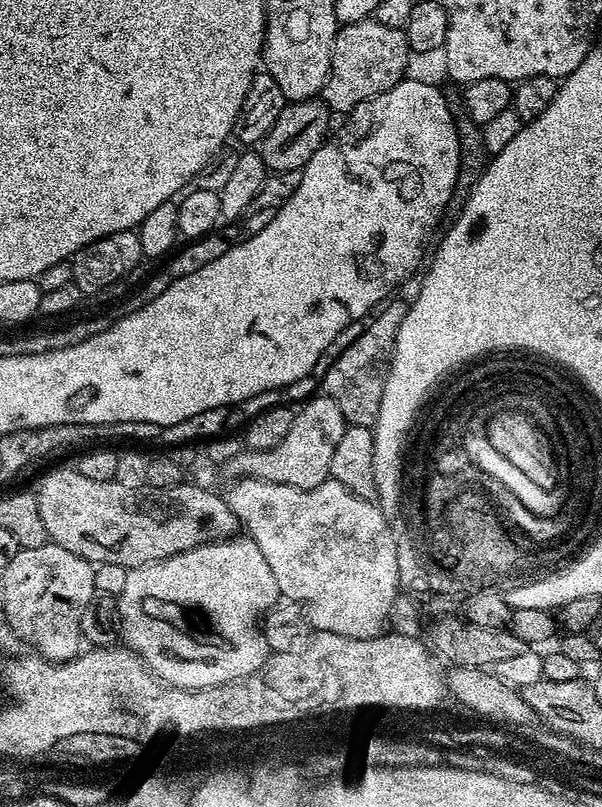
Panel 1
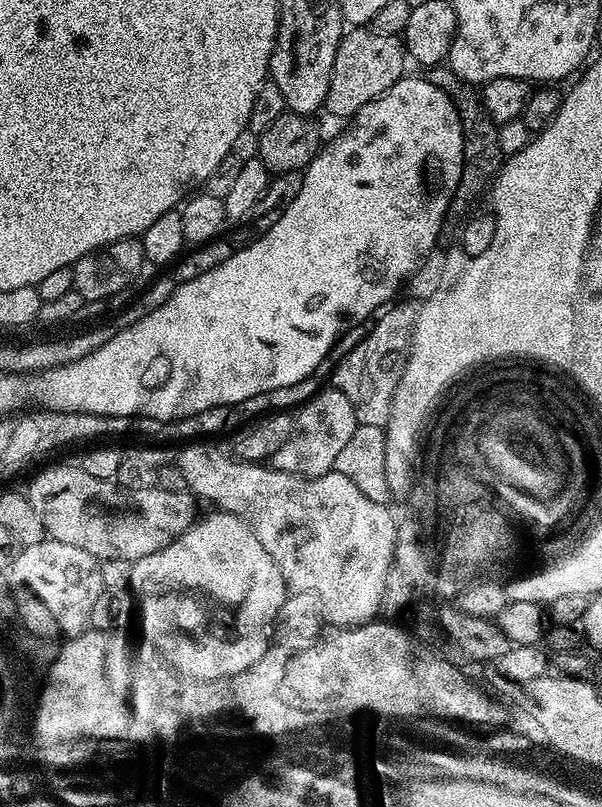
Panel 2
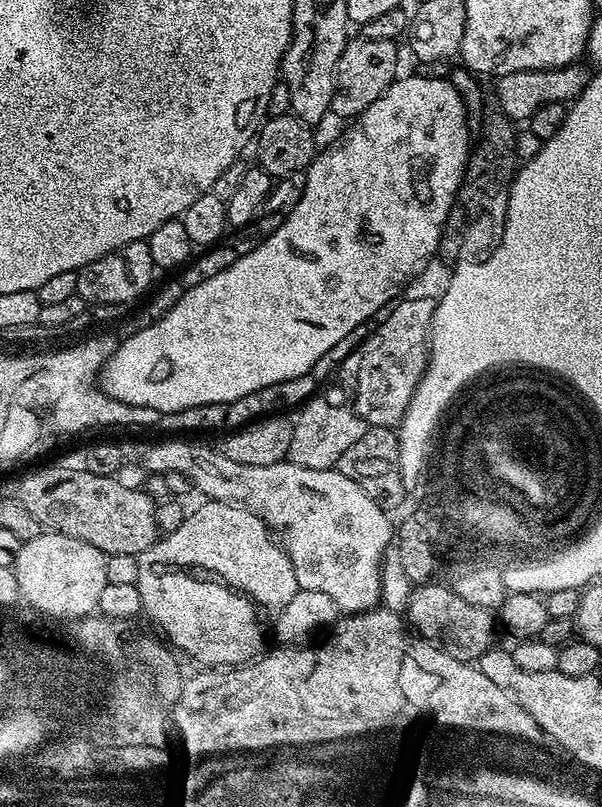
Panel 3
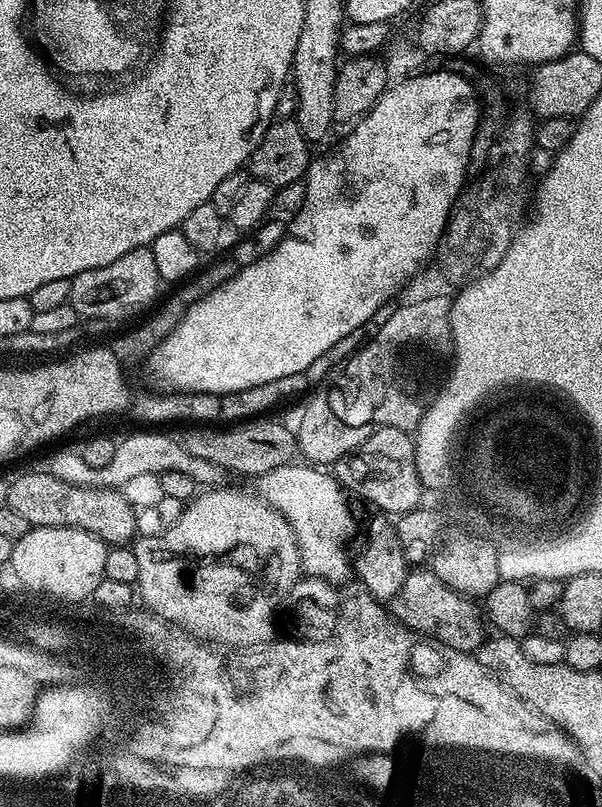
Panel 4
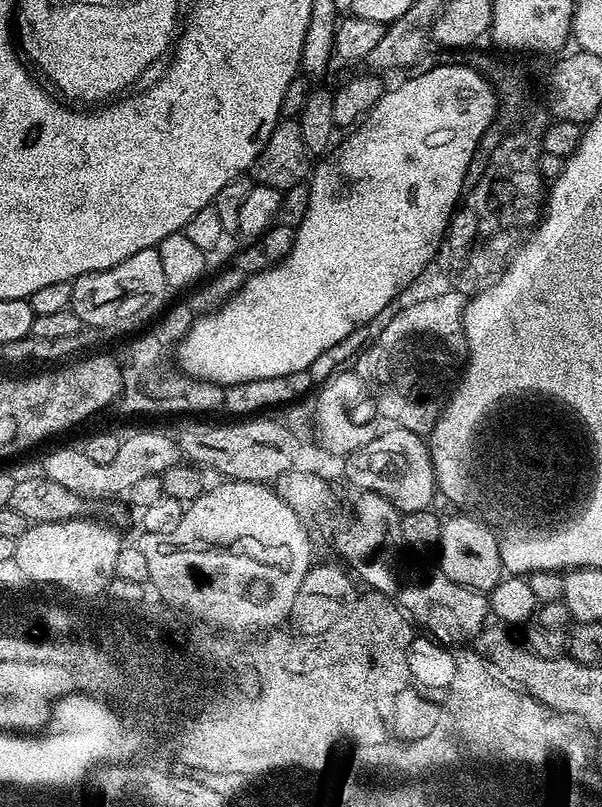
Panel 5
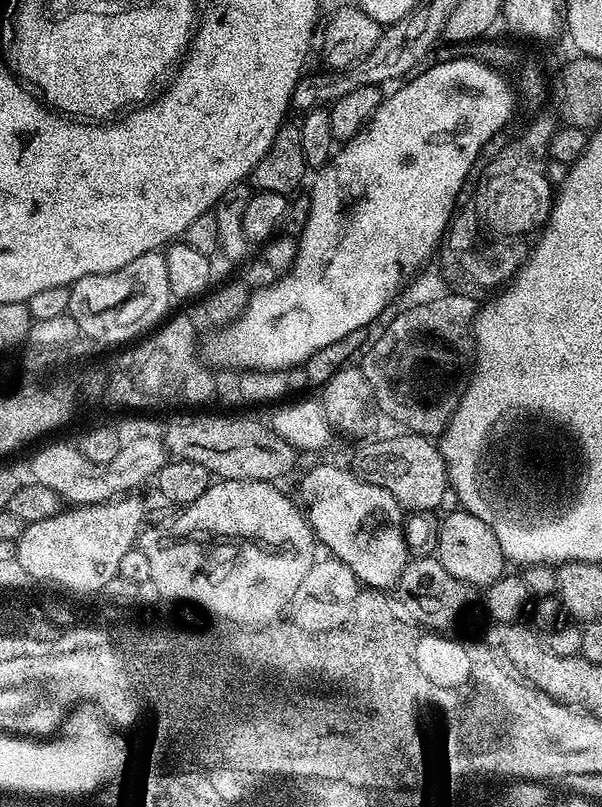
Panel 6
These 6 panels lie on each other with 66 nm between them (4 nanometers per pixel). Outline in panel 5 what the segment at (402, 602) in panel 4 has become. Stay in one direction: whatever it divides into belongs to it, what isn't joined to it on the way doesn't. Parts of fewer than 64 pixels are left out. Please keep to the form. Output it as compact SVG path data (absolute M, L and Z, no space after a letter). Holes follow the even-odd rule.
M438 570L424 572L405 584L403 581L399 596L399 609L408 620L417 629L423 630L433 640L445 646L468 646L479 641L480 633L485 631L487 625L484 623L490 620L488 597L485 593L476 592L458 582L450 582L450 578L446 578L446 574Z

